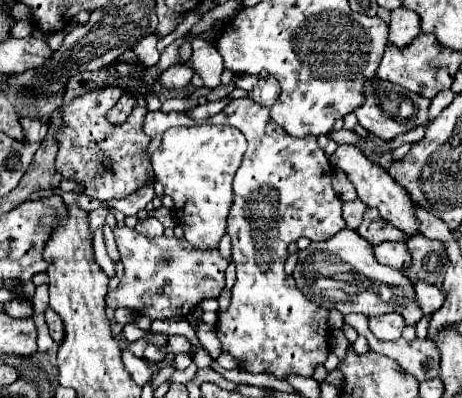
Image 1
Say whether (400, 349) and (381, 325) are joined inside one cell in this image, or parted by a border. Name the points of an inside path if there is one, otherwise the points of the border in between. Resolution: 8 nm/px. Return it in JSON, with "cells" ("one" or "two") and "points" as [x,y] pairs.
{"cells":"two","points":[[368,318],[369,329],[380,340],[395,341],[395,339],[402,337]]}

